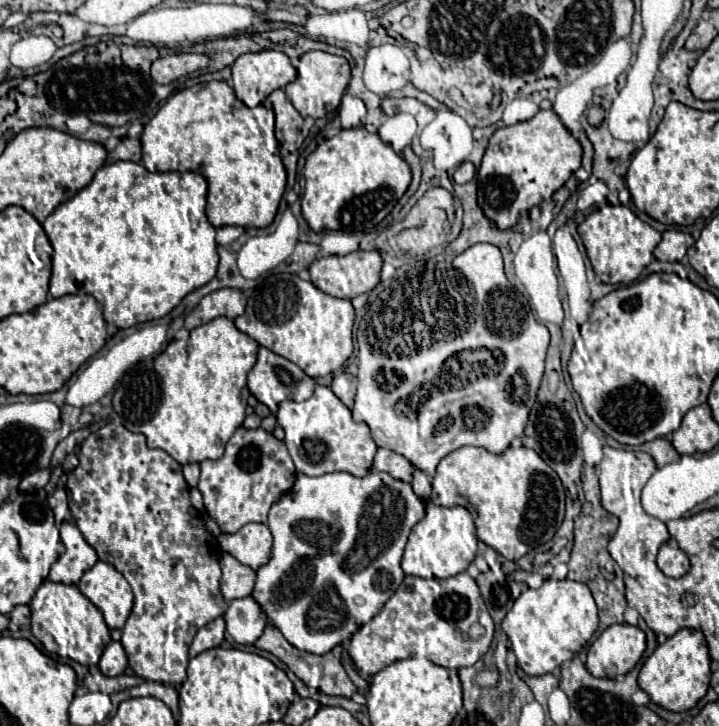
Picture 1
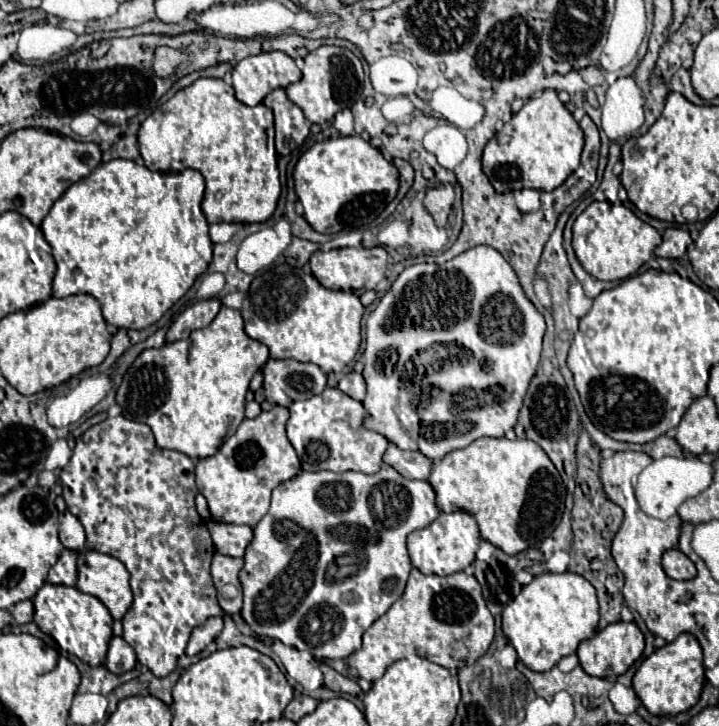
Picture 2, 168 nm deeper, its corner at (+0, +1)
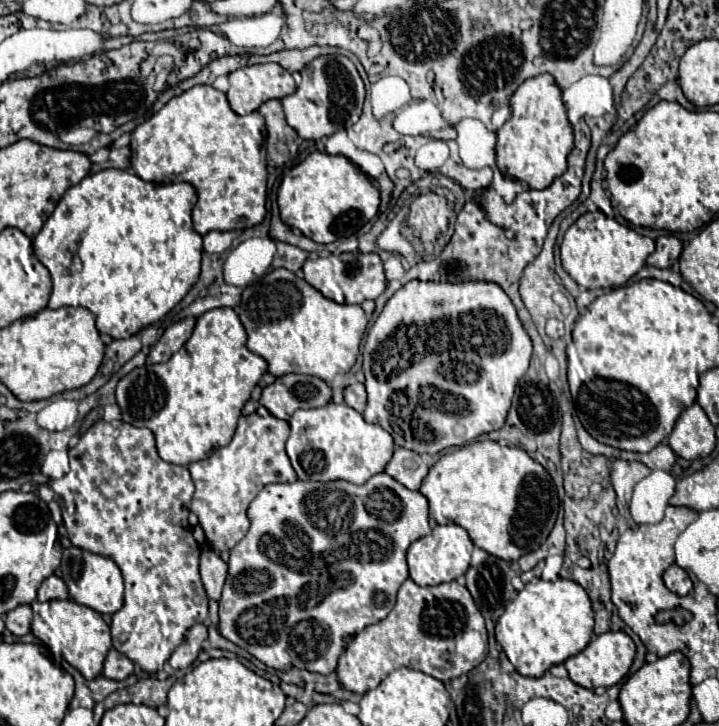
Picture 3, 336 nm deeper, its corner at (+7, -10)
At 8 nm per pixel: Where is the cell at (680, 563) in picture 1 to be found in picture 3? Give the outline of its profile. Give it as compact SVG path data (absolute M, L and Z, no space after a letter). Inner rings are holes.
M672 565L664 571L664 583L666 587L676 595L688 595L692 591L692 581L684 569L678 565Z

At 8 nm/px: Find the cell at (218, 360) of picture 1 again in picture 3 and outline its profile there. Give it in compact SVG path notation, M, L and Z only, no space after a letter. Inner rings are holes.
M228 307L212 309L202 317L198 317L194 333L186 341L184 349L188 357L182 357L184 353L178 353L176 355L180 357L178 363L182 361L182 365L178 367L176 365L170 367L168 361L156 363L156 365L150 363L150 365L132 369L128 375L124 375L116 387L116 403L122 411L124 423L130 423L134 427L148 427L154 433L158 455L164 461L186 467L190 463L206 459L214 449L230 443L240 411L244 403L250 399L250 393L260 381L260 377L266 373L268 365L260 355L246 349L246 331L238 315L234 313L234 309L228 309Z

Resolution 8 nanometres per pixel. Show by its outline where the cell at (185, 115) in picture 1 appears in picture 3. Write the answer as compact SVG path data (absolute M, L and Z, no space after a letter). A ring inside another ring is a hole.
M196 85L178 97L172 97L158 113L146 119L132 131L132 169L134 173L152 183L178 183L186 181L194 185L198 203L192 210L193 227L206 235L208 231L244 231L264 221L267 200L267 161L265 147L265 119L258 113L236 115L222 91L210 85Z

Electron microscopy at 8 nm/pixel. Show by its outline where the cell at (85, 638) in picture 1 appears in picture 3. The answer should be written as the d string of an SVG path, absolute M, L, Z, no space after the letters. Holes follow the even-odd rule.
M72 599L66 601L34 601L30 605L34 609L32 633L54 653L66 659L74 669L78 669L84 679L94 679L102 673L102 665L106 653L110 649L110 627L102 619L102 615L90 607L78 605Z

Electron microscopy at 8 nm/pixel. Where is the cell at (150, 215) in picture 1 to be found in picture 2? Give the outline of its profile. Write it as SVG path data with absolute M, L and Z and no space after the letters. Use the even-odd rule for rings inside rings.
M121 158L99 164L85 180L65 190L41 224L57 262L53 296L91 294L99 300L103 318L117 328L141 330L155 324L211 262L213 242L209 238L209 224L201 212L203 192L205 180L197 170L151 172L143 164Z

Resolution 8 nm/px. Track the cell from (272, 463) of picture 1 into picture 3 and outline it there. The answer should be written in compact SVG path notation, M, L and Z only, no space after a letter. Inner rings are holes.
M252 413L248 417L240 417L236 433L226 447L216 449L208 459L196 461L188 467L196 487L190 509L198 515L208 545L216 553L230 551L242 539L242 535L246 535L246 531L250 529L246 511L264 485L296 481L296 473L284 451L288 433L288 423L272 415L262 417L258 413Z

